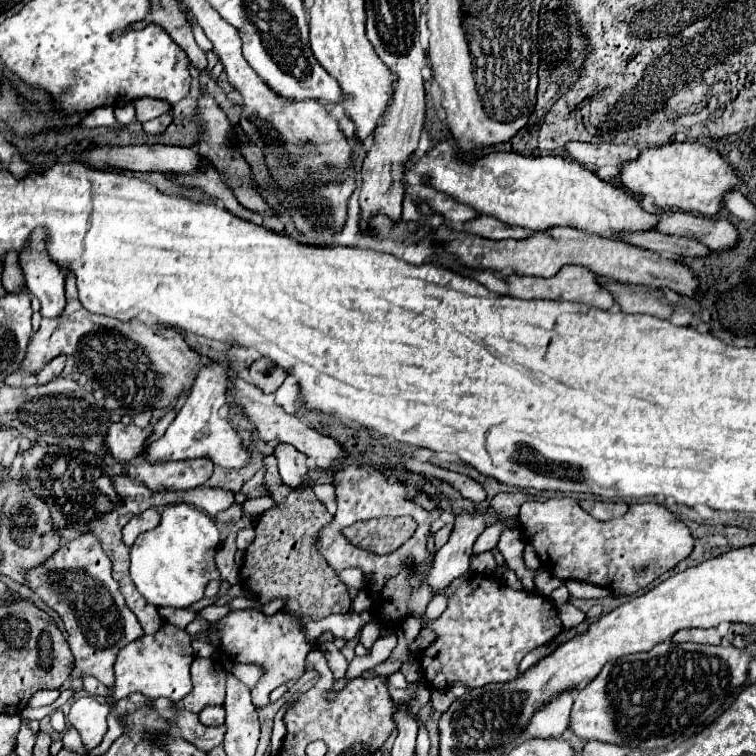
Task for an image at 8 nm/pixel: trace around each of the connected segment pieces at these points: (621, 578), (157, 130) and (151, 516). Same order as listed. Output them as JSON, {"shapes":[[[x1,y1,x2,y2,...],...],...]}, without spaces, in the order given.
{"shapes":[[[573,498,525,502,519,520,525,542,533,544,547,572,561,580,583,580,603,586,621,596,643,590,693,550,689,528,655,502,631,504,625,516,605,522,591,518]],[[167,112,167,114,163,114,163,116,155,118,155,120,145,122,143,128,145,128,147,134,155,134,155,136,157,136,157,134,163,134,169,124,171,124,171,112]],[[157,508,145,510,143,514,131,518,131,520,125,524,125,528,123,528,123,542,125,542,127,546,131,546,131,544,137,540,139,534,157,528,159,522,161,522,161,514,159,514]]]}

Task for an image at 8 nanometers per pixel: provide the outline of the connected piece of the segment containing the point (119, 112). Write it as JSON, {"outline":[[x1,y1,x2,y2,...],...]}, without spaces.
{"outline":[[133,104,117,106,117,108,115,108,115,118,117,118,117,122,123,124,123,126,131,124,131,122,135,120,135,108,133,108]]}

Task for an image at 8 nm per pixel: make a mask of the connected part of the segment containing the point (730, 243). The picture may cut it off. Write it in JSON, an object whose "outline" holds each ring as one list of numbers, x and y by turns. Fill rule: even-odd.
{"outline":[[663,212,657,230,663,234,695,238,715,252,733,250,739,242,739,232,727,218,705,218,685,212,675,212,675,214]]}

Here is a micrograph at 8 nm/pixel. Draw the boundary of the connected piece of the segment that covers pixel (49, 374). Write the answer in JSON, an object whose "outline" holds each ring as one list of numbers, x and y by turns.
{"outline":[[59,356,59,358,53,358,51,362,47,362,47,364,43,366,43,370,37,374,39,384,47,384,47,382,51,382,53,378,57,378,57,376,61,374,63,366,65,366,65,356]]}

